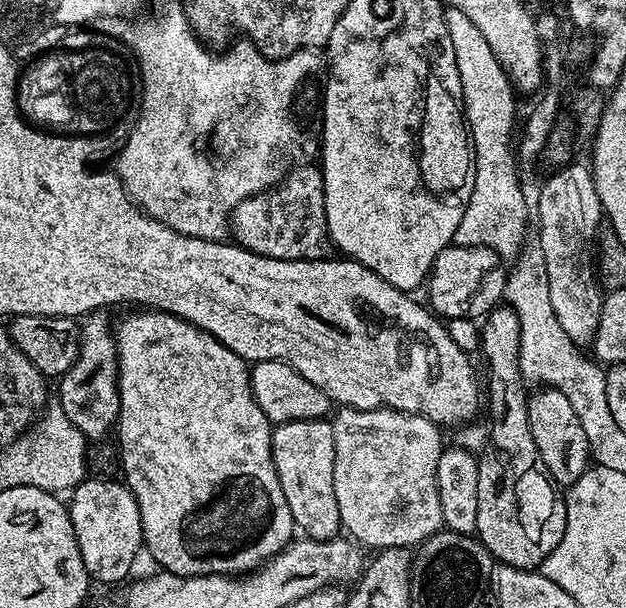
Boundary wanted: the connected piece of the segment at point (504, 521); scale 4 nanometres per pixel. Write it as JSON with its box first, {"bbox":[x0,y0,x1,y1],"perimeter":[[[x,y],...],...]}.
{"bbox":[476,307,566,570],"perimeter":[[[495,307],[481,325],[482,357],[490,376],[484,381],[484,397],[490,400],[490,429],[488,425],[488,436],[478,457],[476,536],[495,562],[537,570],[564,535],[566,502],[546,473],[540,451],[536,451],[536,439],[532,439],[528,427],[528,385],[522,379],[518,358],[520,319],[509,307]]]}

